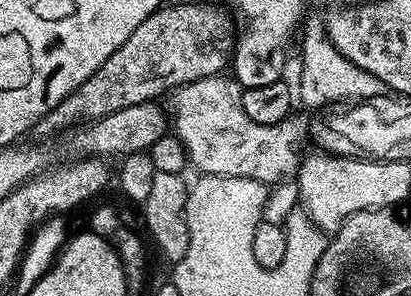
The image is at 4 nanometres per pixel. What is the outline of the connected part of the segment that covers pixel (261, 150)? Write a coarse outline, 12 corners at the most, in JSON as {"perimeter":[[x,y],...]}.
{"perimeter":[[233,76],[169,94],[172,133],[207,177],[293,178],[305,119],[244,115]]}

